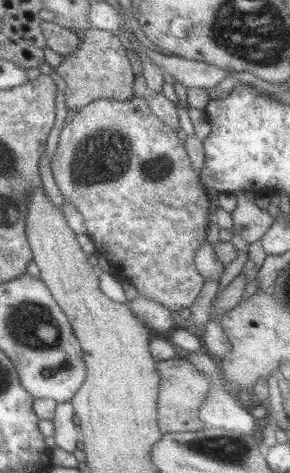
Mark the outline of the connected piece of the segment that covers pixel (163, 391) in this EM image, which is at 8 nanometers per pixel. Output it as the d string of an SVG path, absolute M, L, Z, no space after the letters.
M173 357L166 361L156 361L160 376L158 393L157 423L161 433L195 432L205 429L205 424L197 416L211 391L212 380L200 376L195 366L187 358Z

